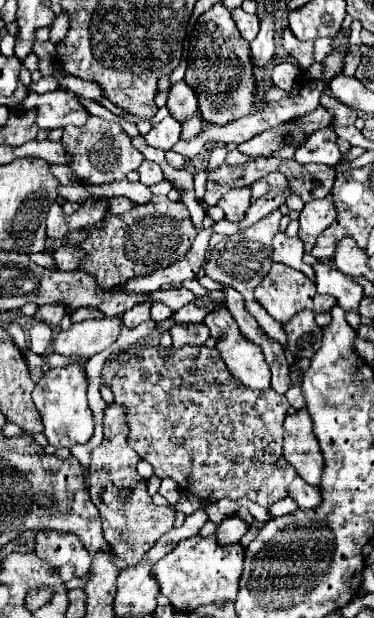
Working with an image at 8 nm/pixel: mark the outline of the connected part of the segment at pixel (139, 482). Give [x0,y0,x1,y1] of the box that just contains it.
[91,404,175,566]

